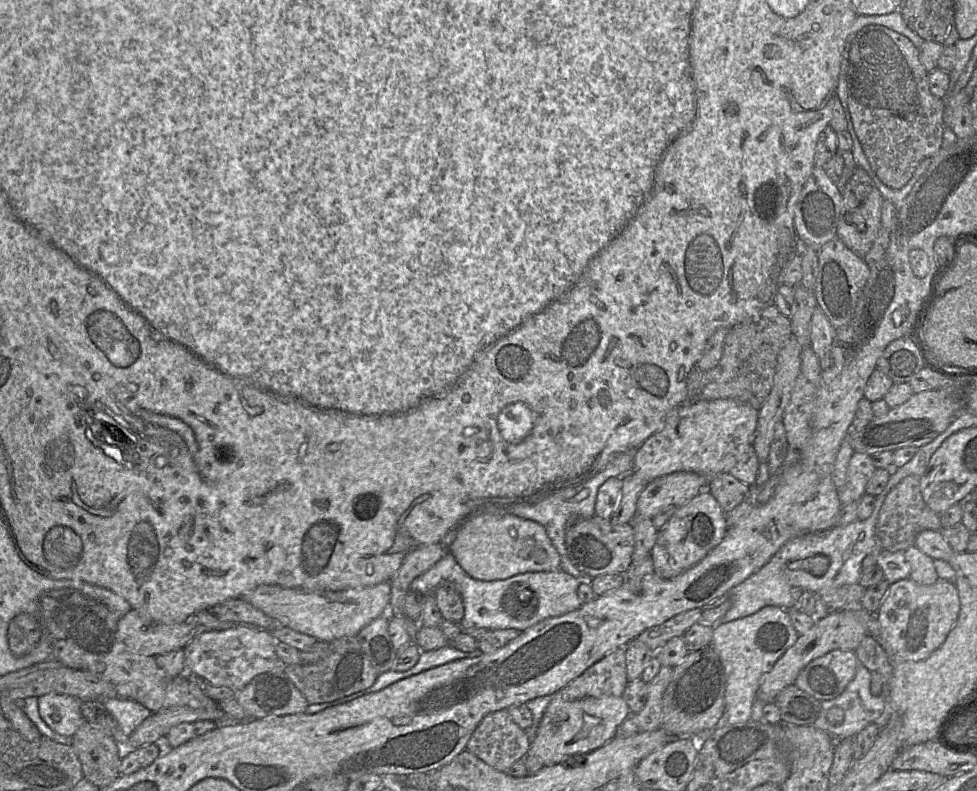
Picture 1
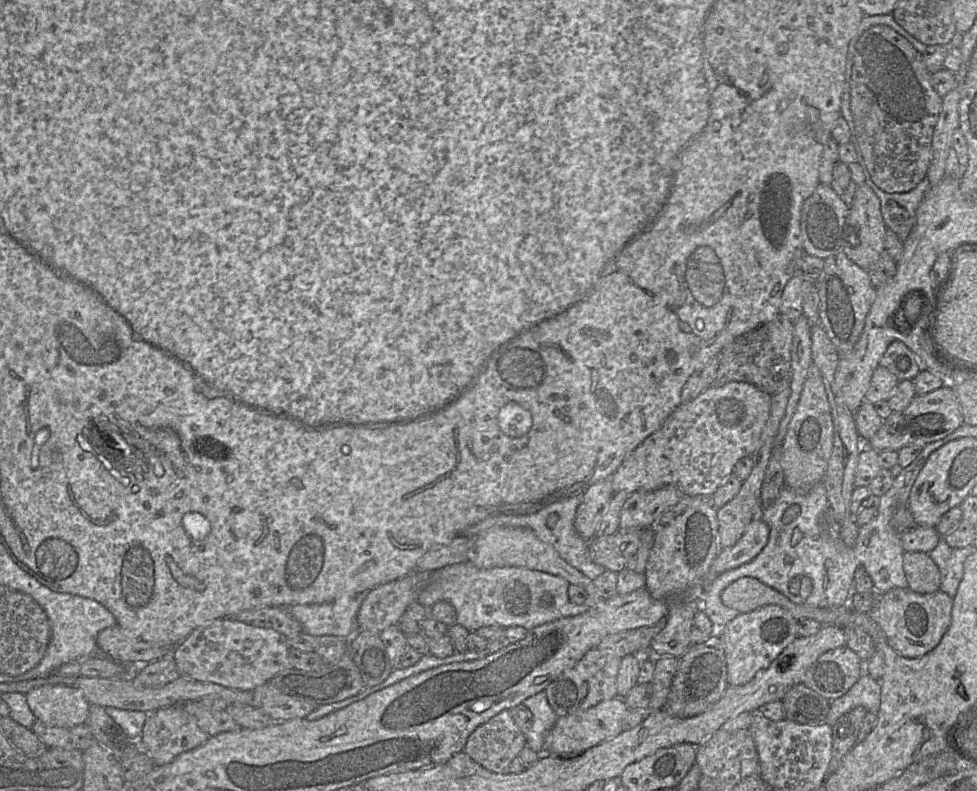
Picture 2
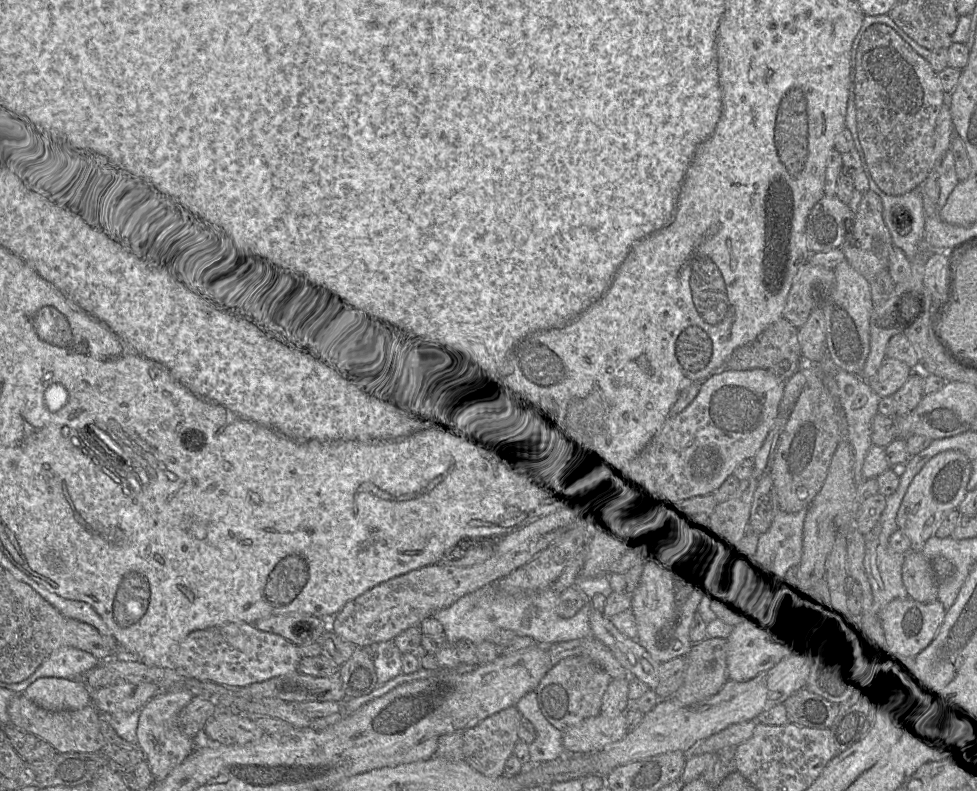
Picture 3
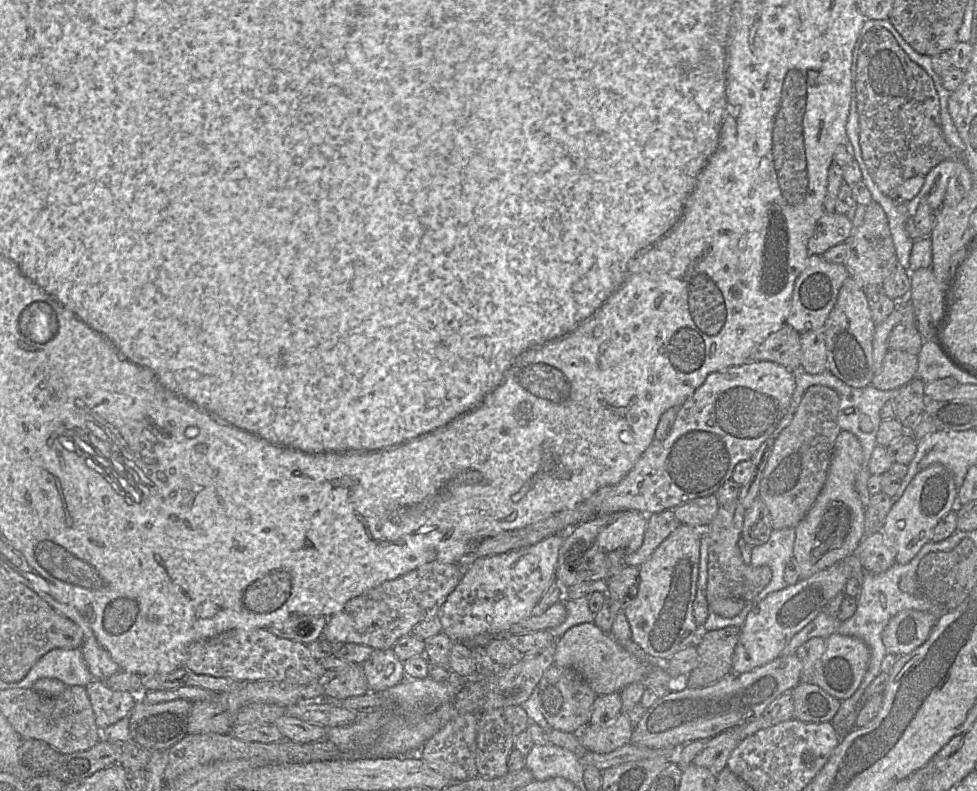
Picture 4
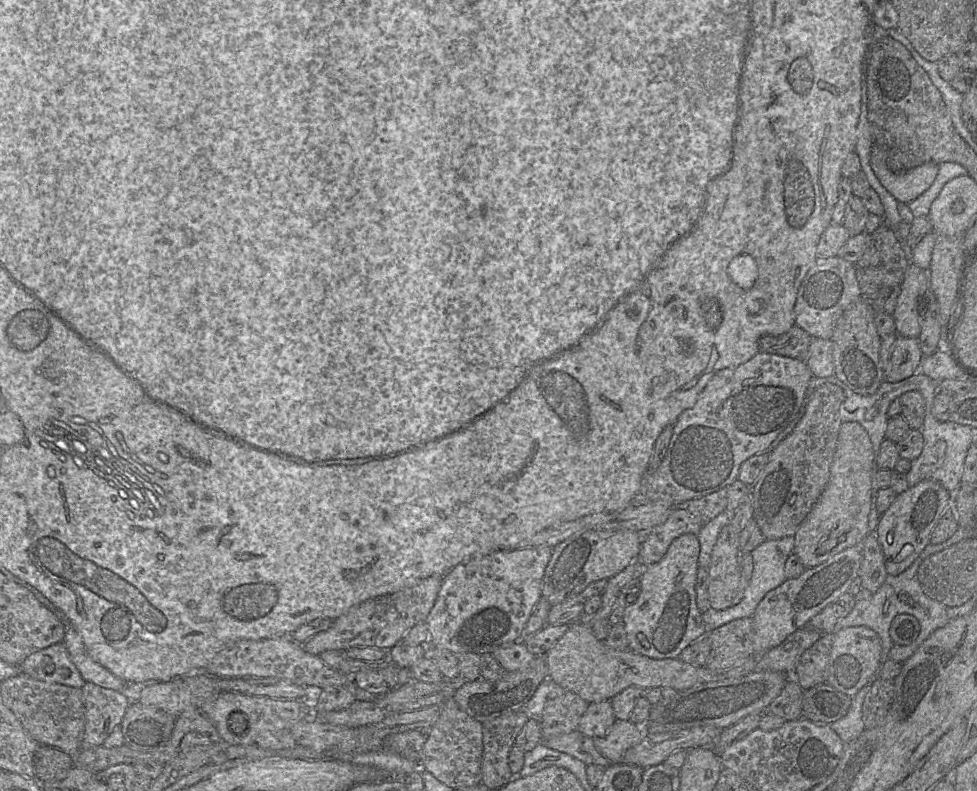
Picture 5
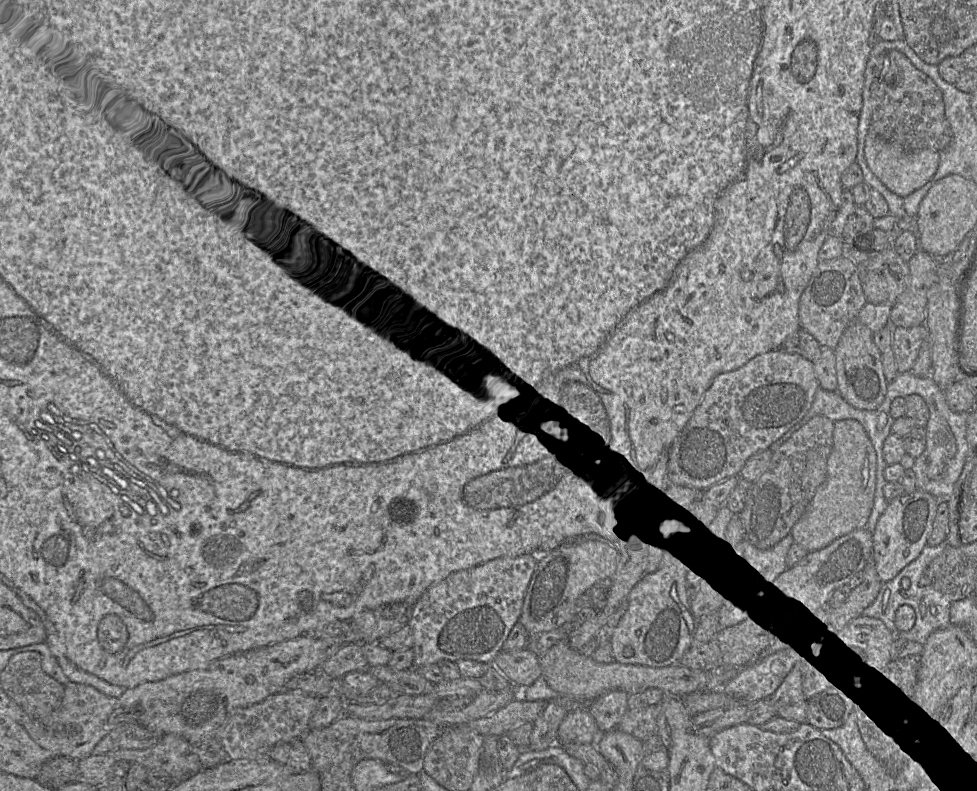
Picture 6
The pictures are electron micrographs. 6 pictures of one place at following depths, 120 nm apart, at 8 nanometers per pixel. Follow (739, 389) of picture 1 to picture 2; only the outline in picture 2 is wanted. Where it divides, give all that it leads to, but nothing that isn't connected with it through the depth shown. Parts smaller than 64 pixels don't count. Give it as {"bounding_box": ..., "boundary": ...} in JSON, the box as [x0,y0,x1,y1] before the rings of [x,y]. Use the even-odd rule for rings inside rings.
{"bounding_box":[711,314,793,396],"boundary":[[[781,314],[737,337],[721,351],[716,377],[711,386],[720,387],[728,382],[746,382],[770,396],[790,387],[792,337],[793,323]]]}

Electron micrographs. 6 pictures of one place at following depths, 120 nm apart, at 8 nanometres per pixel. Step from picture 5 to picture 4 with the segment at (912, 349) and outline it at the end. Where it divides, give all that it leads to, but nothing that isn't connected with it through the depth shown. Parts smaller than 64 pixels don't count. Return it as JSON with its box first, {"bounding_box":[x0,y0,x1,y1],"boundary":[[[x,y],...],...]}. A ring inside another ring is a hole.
{"bounding_box":[871,349,918,391],"boundary":[[[889,349],[880,373],[875,374],[871,385],[886,391],[902,388],[917,377],[918,357],[901,350]]]}

